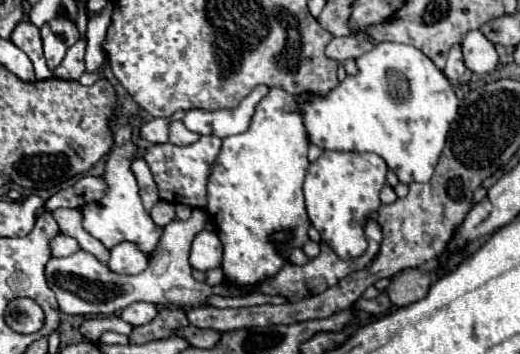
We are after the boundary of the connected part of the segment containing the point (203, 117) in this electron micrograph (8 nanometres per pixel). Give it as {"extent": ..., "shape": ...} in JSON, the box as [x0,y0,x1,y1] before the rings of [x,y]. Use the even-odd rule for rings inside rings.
{"extent":[182,86,268,138],"shape":[[[256,86],[234,108],[218,108],[218,110],[194,108],[194,110],[188,110],[182,122],[188,130],[198,132],[202,136],[226,138],[232,134],[240,134],[248,130],[250,120],[254,116],[254,108],[266,94],[268,94],[268,86]]]}

